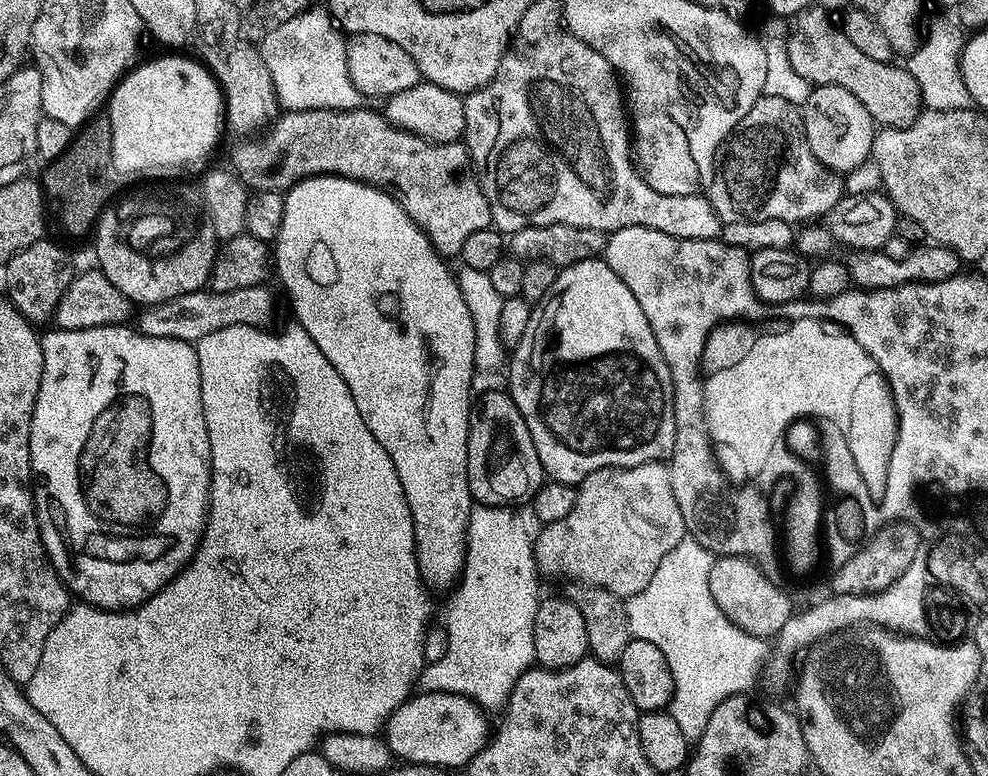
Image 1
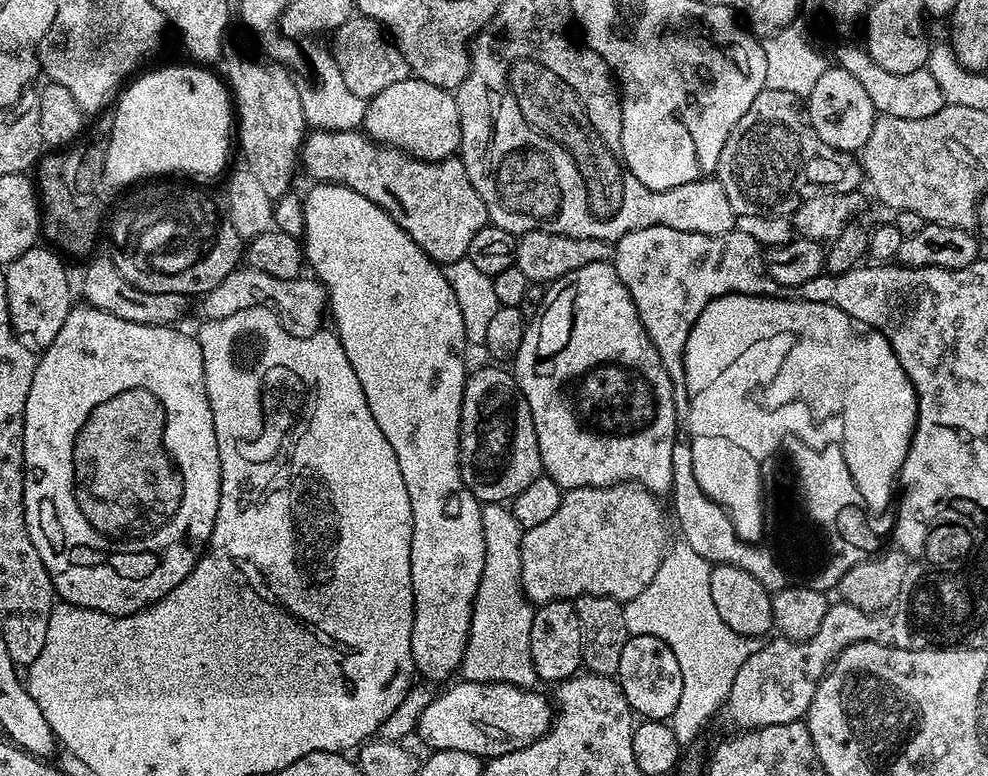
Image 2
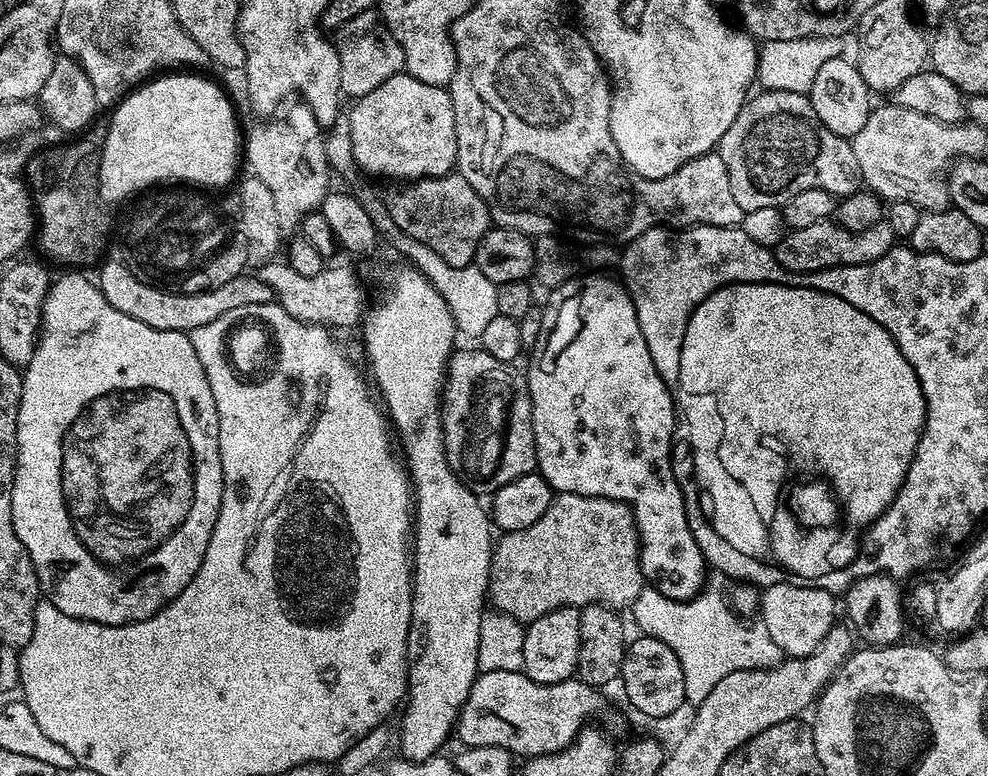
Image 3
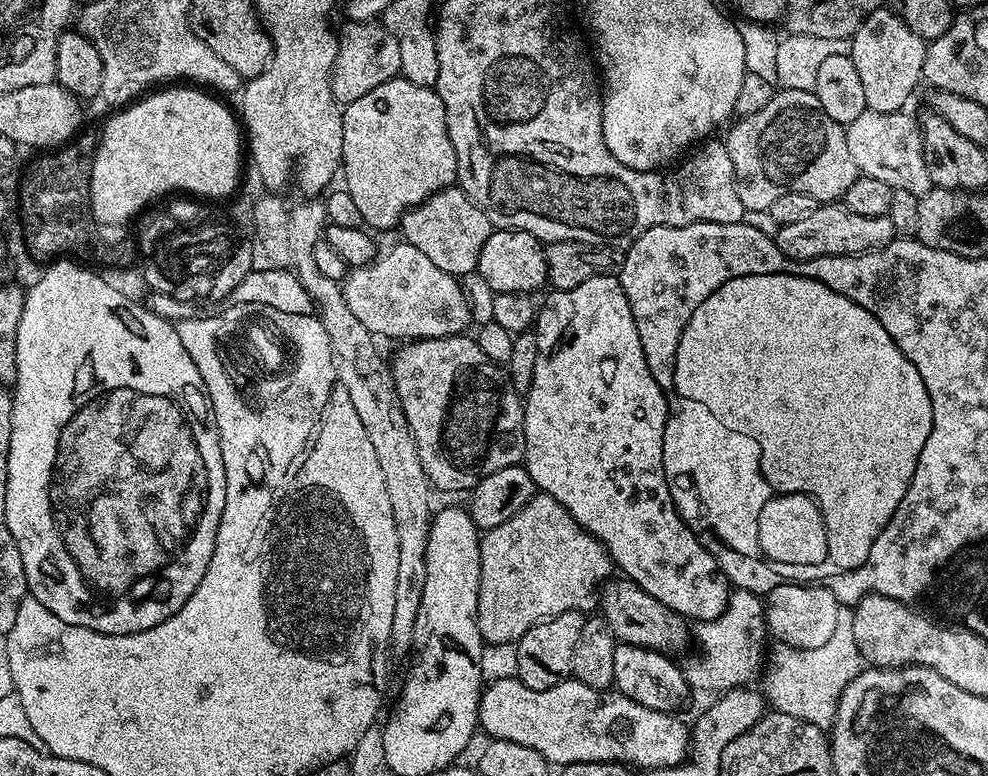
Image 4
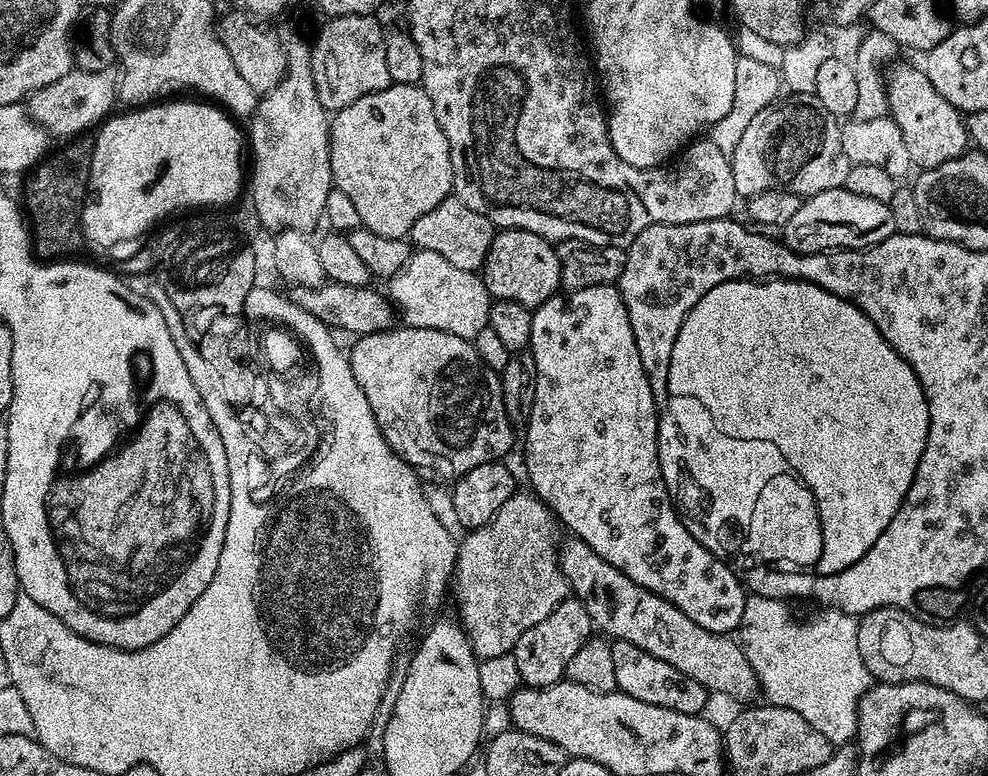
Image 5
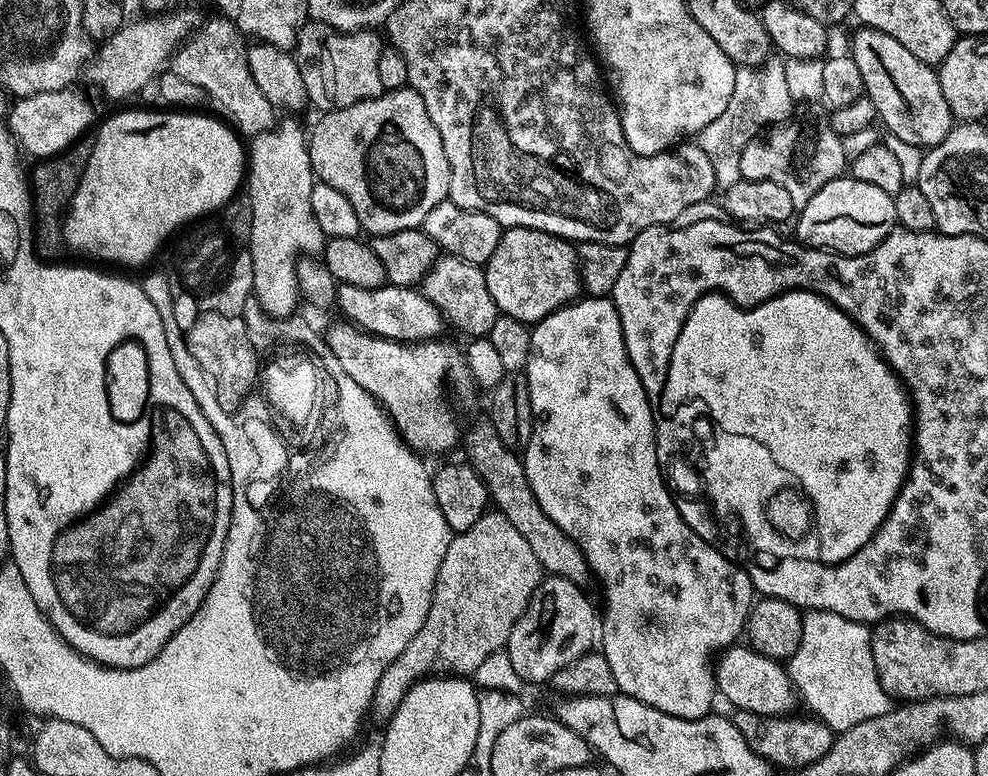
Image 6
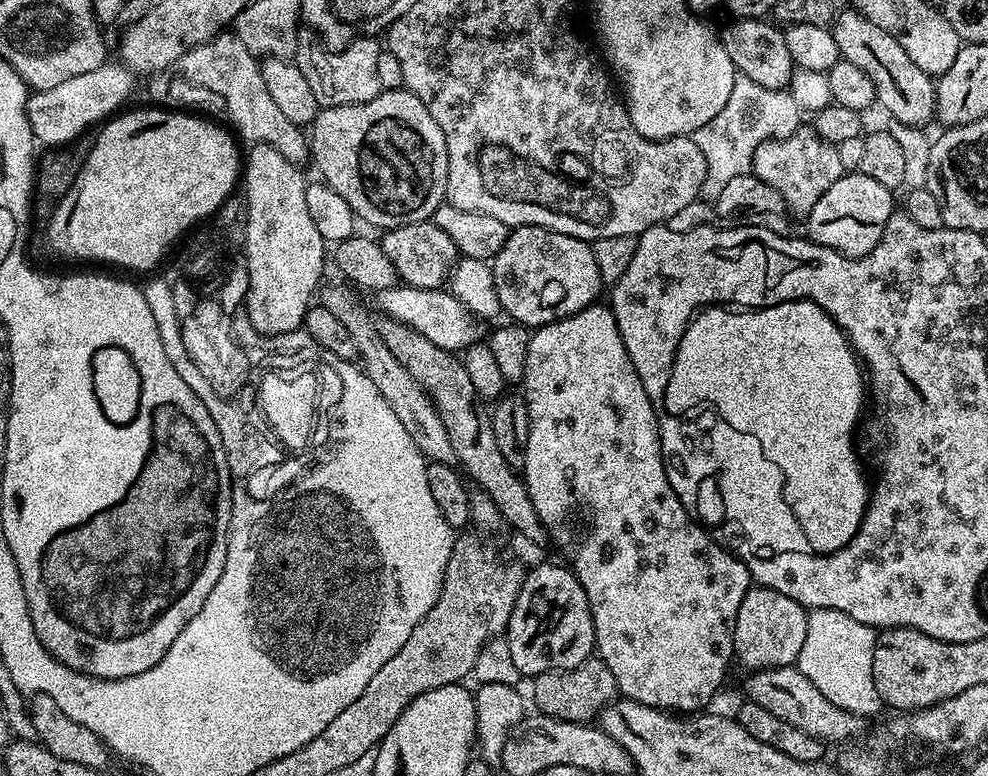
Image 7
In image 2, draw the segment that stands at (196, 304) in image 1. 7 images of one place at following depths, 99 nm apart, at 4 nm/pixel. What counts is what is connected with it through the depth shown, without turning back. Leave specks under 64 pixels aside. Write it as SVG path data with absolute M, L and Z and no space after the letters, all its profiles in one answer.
M251 266L235 268L230 275L224 279L214 290L210 290L199 301L201 317L204 320L217 320L218 318L230 318L230 314L238 314L238 310L251 312L258 308L270 308L274 315L280 320L289 334L294 338L306 338L315 332L321 331L323 320L326 320L326 293L323 284L315 278L301 278L299 280L279 280L274 274L262 274L262 270Z

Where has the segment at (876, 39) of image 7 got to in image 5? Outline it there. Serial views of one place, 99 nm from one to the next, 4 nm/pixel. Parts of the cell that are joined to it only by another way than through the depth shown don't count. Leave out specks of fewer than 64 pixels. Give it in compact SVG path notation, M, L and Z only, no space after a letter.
M896 62L887 69L888 110L892 121L902 130L902 138L906 141L906 150L910 150L910 158L917 169L923 170L942 166L942 162L950 162L950 158L958 158L969 151L970 141L966 120L962 113L930 83L923 67Z

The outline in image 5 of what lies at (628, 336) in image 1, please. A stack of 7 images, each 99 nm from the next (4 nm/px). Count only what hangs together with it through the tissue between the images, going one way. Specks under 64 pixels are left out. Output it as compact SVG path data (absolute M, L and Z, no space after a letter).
M590 286L586 290L578 290L567 294L550 297L545 304L539 304L532 313L532 342L530 351L536 363L536 397L534 410L530 414L524 436L524 468L528 471L531 491L540 497L541 502L552 511L561 525L569 529L571 535L580 537L598 558L610 562L622 574L626 574L634 582L639 580L720 580L720 592L728 592L728 612L742 612L746 599L746 588L740 577L729 565L719 559L706 546L702 546L686 530L670 497L668 487L660 477L660 459L658 458L658 419L656 414L657 393L653 392L650 382L646 382L646 370L642 370L642 358L638 358L638 342L634 342L634 330L630 330L630 318L626 314L626 306L620 297L619 287Z

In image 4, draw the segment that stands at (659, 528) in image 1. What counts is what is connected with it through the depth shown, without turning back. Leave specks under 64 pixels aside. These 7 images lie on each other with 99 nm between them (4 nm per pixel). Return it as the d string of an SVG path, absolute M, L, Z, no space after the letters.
M537 491L536 495L530 498L530 502L526 502L526 506L522 506L522 510L518 510L518 514L514 514L514 518L502 522L502 526L494 526L493 528L487 529L481 535L480 585L478 586L478 610L476 611L476 621L478 622L480 637L483 638L485 645L488 646L494 644L515 645L516 641L522 638L522 634L526 634L526 630L538 626L538 622L546 622L563 612L591 613L591 608L593 607L595 609L598 604L598 589L613 575L613 572L614 565L612 563L612 557L604 549L603 544L596 537L591 536L585 528L578 526L578 522L574 522L574 518L566 510L566 506L562 506L562 502L550 498L550 494Z

